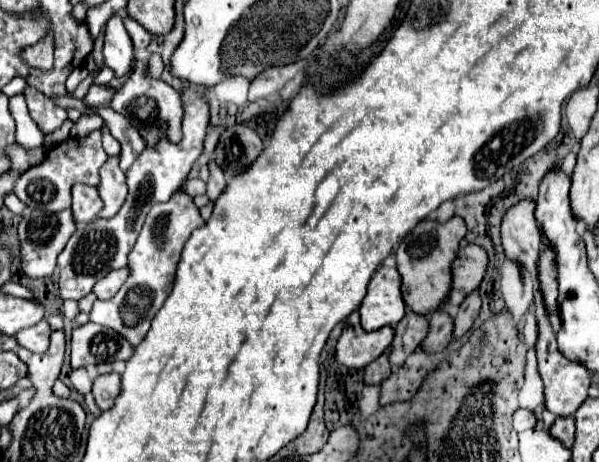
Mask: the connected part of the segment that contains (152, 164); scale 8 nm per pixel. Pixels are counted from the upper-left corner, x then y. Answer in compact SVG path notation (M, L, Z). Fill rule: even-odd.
M182 89L182 141L172 143L166 137L168 125L160 125L160 139L154 147L146 147L140 157L130 165L126 171L126 183L128 183L128 197L122 209L110 217L110 219L94 219L86 225L78 225L74 235L70 237L68 245L58 257L58 269L60 269L60 297L62 299L82 299L92 291L92 287L106 277L114 269L126 267L126 257L130 249L134 247L134 241L142 229L142 221L146 219L146 213L150 207L158 201L168 201L172 193L176 193L182 185L182 181L188 177L194 161L204 151L204 139L206 129L210 125L210 105L206 97L202 97L194 89Z

